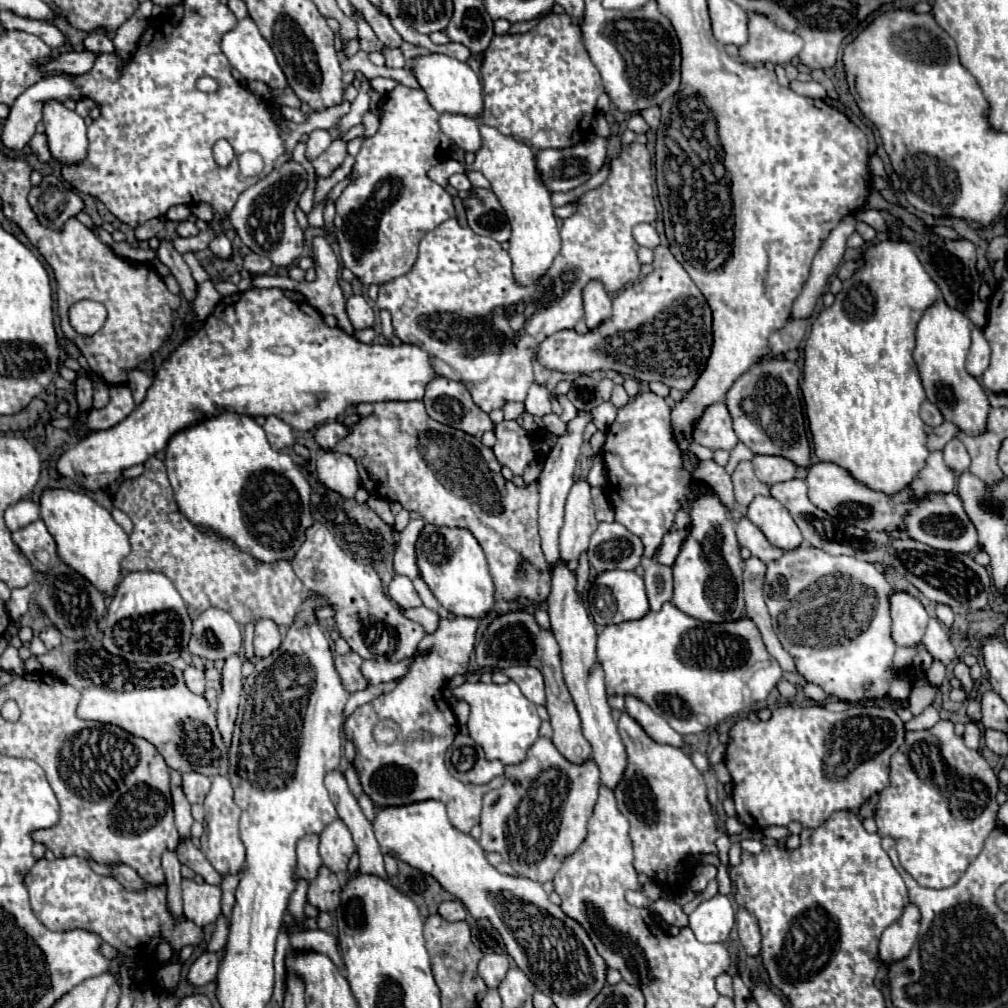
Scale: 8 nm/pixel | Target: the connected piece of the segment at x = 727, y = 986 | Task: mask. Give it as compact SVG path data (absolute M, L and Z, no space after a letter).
M721 973L721 975L717 975L715 983L717 983L717 991L719 991L721 995L733 997L733 985L731 985L731 975L729 975L729 973Z

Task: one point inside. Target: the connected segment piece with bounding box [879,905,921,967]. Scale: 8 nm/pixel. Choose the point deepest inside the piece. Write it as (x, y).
(896, 942)

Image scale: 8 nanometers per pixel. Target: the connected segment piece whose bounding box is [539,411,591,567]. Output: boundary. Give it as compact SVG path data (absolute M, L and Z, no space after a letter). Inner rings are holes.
M577 411L575 419L571 419L567 423L565 433L559 437L559 441L555 443L555 447L549 451L549 455L545 457L545 467L539 475L539 535L541 535L541 547L545 553L545 559L549 561L549 565L553 567L557 557L559 557L559 531L563 527L563 507L565 507L565 499L567 493L573 485L573 473L575 473L575 463L583 445L583 431L585 425L591 423L591 413L589 411Z

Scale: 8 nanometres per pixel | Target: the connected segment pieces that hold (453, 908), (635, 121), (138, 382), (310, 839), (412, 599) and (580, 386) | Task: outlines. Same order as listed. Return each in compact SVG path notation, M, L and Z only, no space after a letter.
M445 901L445 903L439 905L437 913L443 919L447 919L447 921L463 921L465 915L467 915L467 911L465 911L465 907L463 907L461 901Z
M641 113L631 115L631 119L627 121L627 127L629 127L631 131L635 131L635 133L647 133L647 131L649 131L649 125L647 125L645 119L641 117Z
M133 369L133 371L129 373L129 383L127 383L127 387L129 387L131 393L133 393L135 405L141 405L141 401L145 399L147 389L151 387L151 377L147 377L141 369Z
M309 833L297 845L297 877L299 879L315 879L321 867L319 855L319 835Z
M397 575L391 583L389 583L389 589L387 589L387 595L389 599L393 599L401 609L411 609L411 607L419 607L421 605L421 599L411 583L409 577L403 577L403 575Z
M577 375L575 381L571 383L567 397L577 409L593 409L603 403L597 391L597 381L591 375Z

